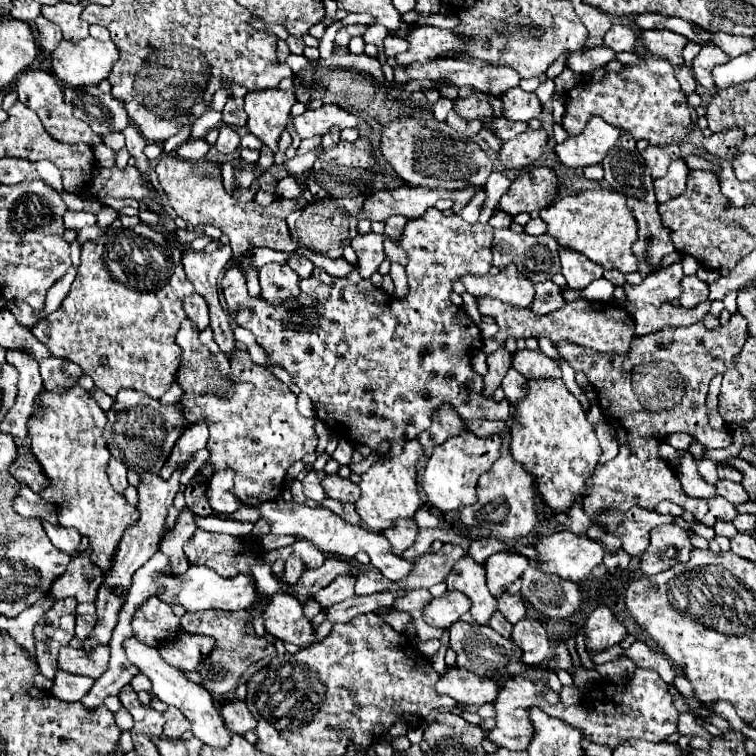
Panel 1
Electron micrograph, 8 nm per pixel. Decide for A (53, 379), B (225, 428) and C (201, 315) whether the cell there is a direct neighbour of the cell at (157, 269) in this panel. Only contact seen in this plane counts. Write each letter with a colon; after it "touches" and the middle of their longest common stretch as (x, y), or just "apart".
A: touches (70, 360)
B: touches (179, 347)
C: touches (182, 303)

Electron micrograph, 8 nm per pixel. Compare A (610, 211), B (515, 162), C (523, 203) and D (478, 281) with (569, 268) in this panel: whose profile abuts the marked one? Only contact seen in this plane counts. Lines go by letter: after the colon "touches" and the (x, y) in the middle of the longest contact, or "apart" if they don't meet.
A: touches (584, 254)
B: apart
C: apart
D: apart

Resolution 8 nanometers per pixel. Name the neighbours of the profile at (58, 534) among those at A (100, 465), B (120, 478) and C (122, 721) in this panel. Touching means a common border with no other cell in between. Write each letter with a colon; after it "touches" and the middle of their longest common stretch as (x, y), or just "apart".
A: touches (70, 527)
B: apart
C: apart

